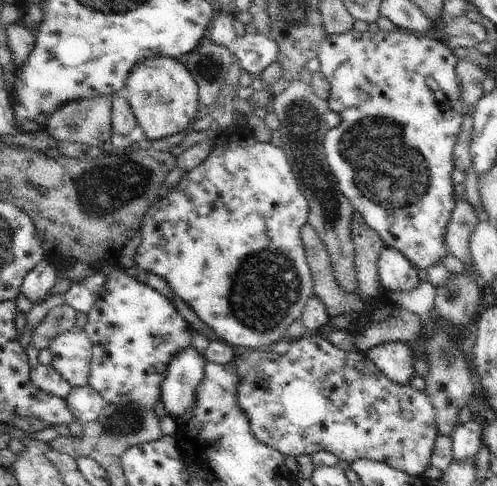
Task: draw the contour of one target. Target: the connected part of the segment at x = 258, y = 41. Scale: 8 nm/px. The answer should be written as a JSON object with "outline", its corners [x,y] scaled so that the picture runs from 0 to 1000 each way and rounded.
{"outline":[[[493,68],[479,76],[479,99],[471,115],[495,148],[519,156],[555,126],[559,97],[555,86],[533,70]]]}

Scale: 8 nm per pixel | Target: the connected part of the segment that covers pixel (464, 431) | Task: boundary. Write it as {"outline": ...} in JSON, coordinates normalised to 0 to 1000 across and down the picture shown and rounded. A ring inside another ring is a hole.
{"outline":[[[968,860],[924,872],[907,893],[911,942],[934,947],[954,940],[968,920]]]}

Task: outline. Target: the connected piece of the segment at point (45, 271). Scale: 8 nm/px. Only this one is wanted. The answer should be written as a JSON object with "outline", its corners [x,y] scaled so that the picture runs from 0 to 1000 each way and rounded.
{"outline":[[[87,531],[48,572],[42,601],[66,626],[101,613],[101,595],[117,578],[113,547]]]}

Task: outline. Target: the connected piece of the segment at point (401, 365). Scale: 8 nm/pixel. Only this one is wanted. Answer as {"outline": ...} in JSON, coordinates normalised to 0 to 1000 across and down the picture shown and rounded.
{"outline":[[[815,702],[771,704],[736,726],[769,770],[797,790],[827,794],[825,782],[841,772],[833,761],[837,735]]]}

